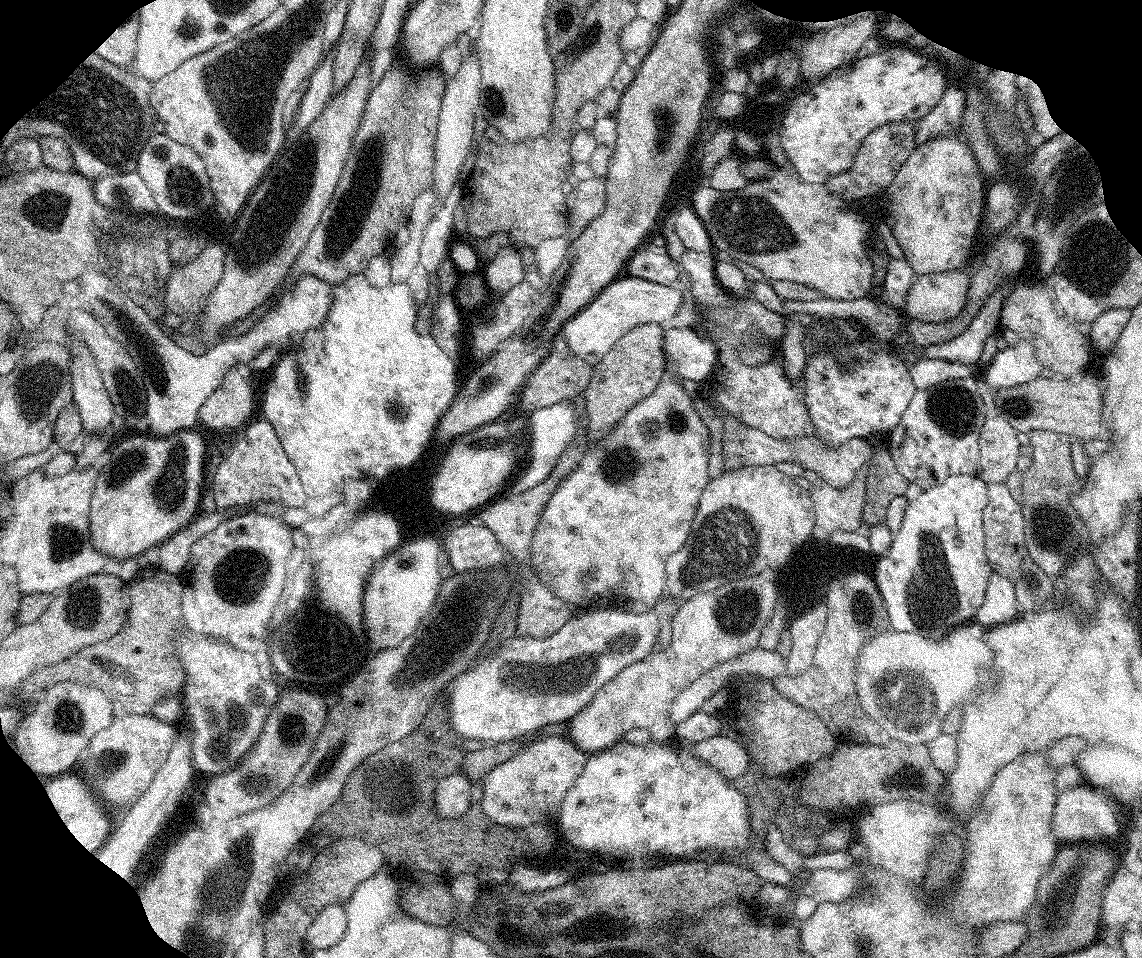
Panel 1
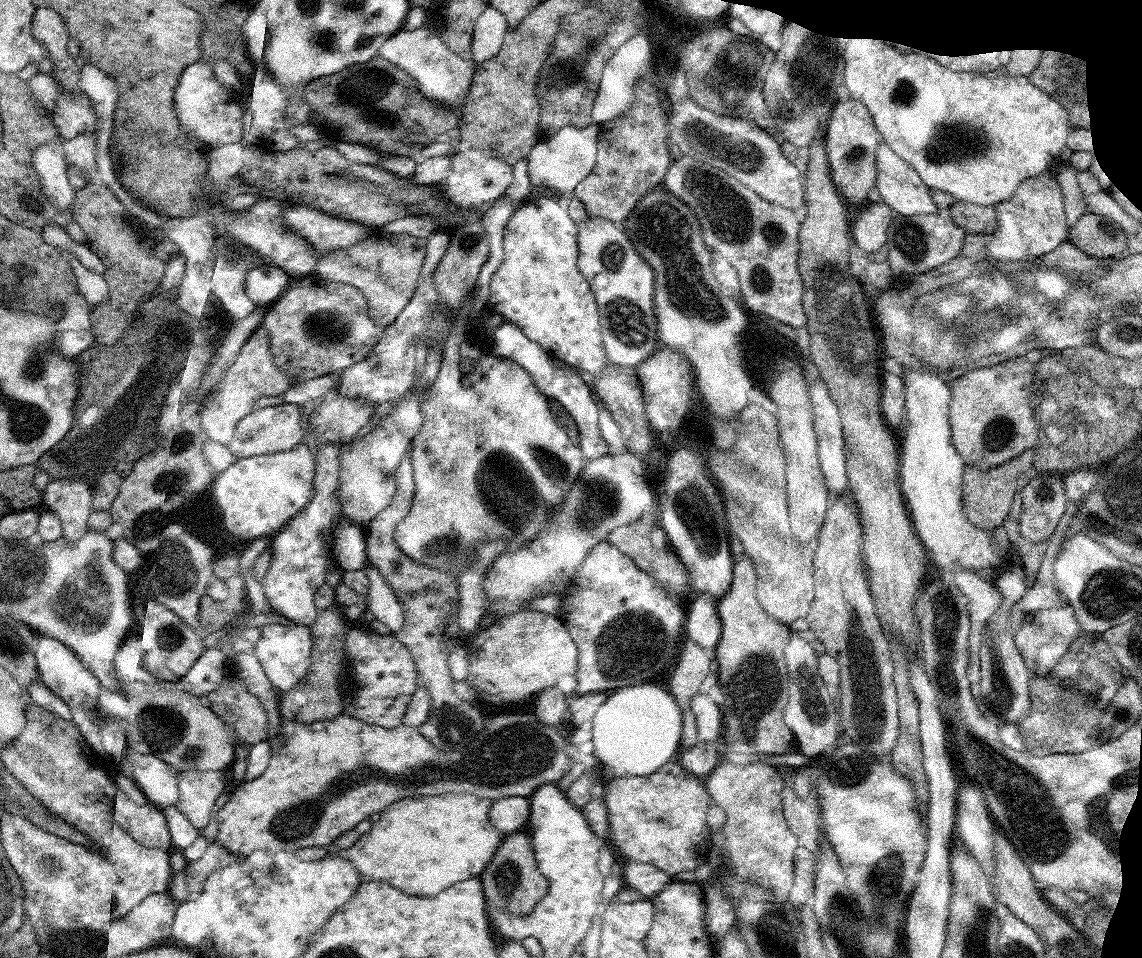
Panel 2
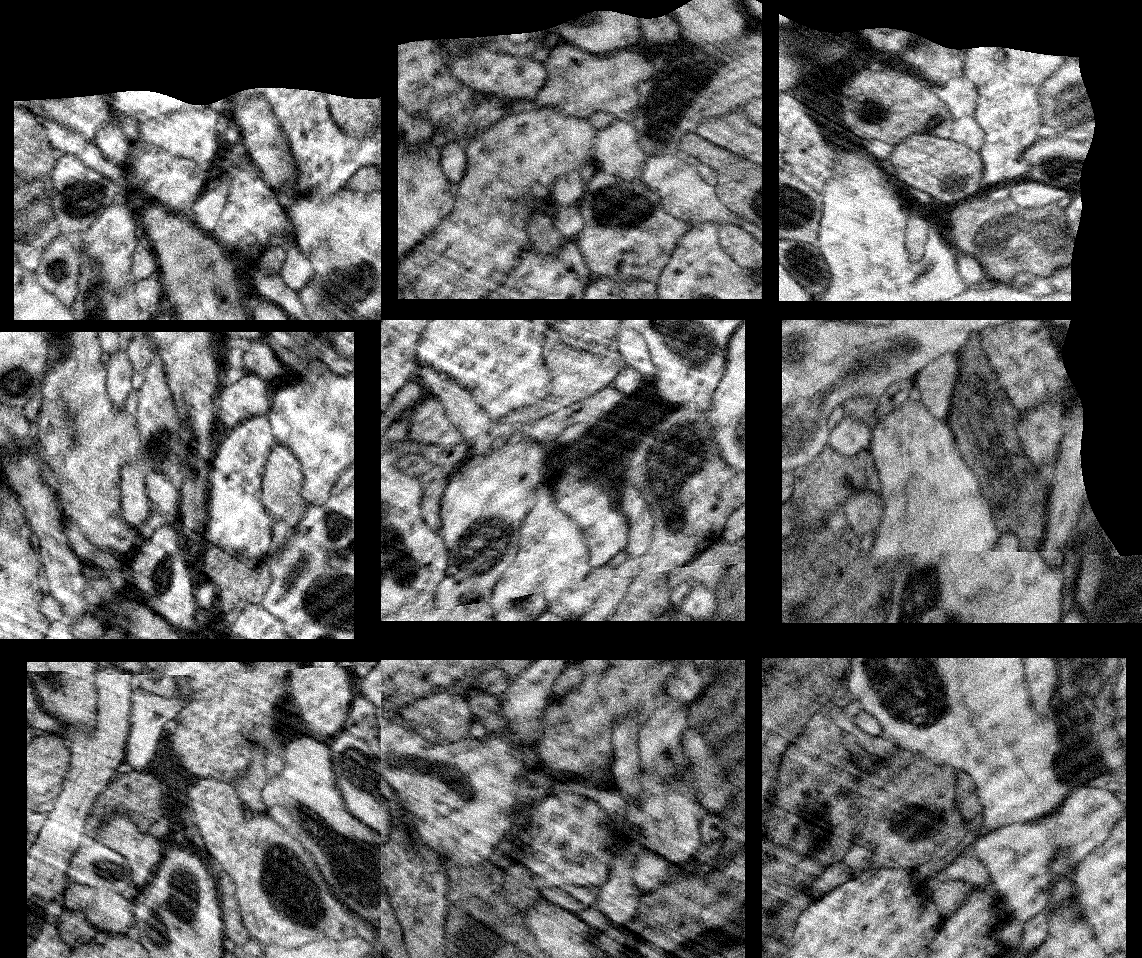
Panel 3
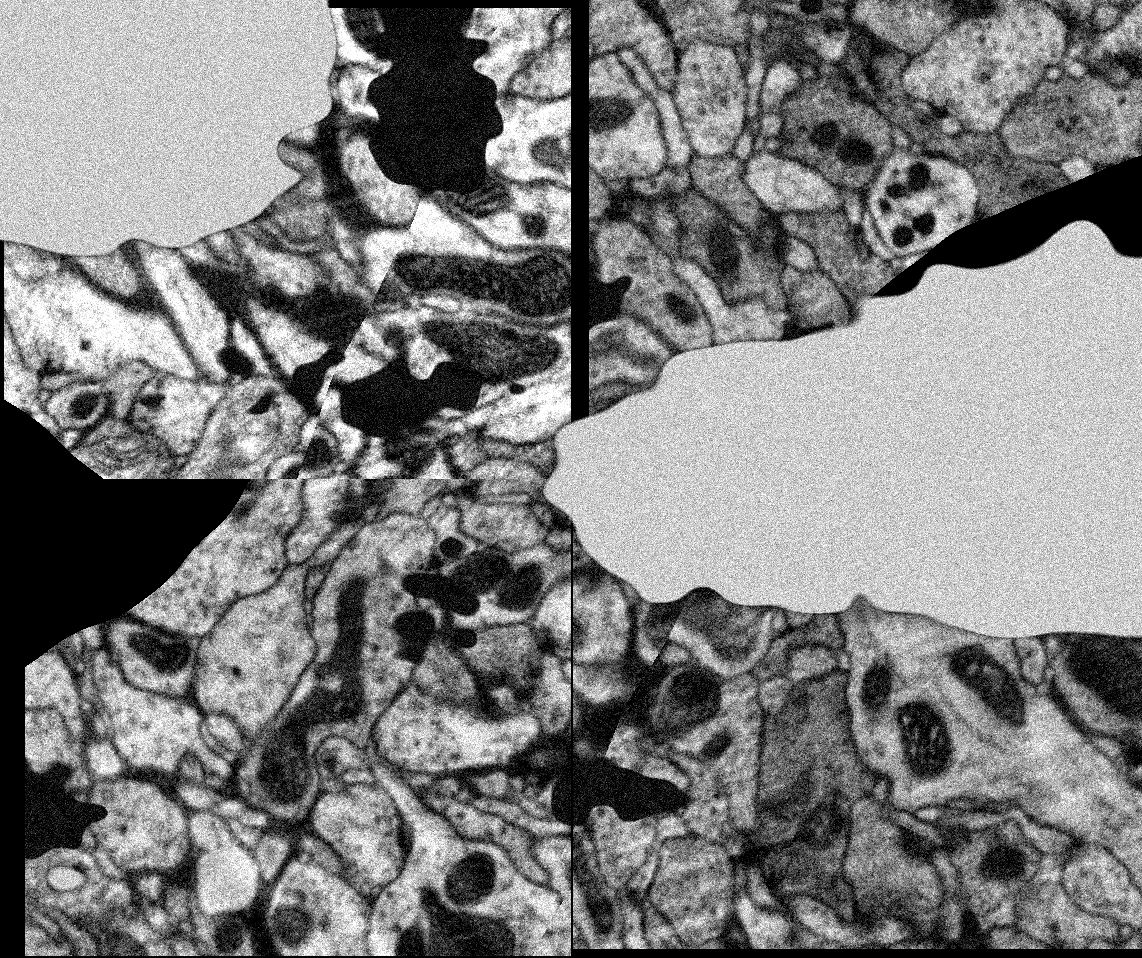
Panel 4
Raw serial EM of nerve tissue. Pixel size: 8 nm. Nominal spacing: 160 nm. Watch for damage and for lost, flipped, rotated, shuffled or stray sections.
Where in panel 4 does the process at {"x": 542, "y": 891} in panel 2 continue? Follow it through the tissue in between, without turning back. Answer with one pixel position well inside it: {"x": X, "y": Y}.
{"x": 167, "y": 664}

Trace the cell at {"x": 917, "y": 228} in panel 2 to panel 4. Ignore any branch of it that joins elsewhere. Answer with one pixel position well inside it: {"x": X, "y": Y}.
{"x": 311, "y": 457}

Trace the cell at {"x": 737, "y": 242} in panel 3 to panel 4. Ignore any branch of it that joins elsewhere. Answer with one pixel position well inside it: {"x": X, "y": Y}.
{"x": 488, "y": 589}

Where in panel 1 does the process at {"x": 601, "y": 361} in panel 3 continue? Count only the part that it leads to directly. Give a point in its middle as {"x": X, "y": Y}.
{"x": 742, "y": 446}

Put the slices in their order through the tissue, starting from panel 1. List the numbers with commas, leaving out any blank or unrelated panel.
1, 3, 4, 2

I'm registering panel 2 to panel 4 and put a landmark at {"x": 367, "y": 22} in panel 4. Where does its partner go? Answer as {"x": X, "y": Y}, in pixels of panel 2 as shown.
{"x": 553, "y": 525}

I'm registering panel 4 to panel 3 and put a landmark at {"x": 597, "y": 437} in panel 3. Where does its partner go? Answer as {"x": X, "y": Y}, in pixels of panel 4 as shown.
{"x": 579, "y": 745}

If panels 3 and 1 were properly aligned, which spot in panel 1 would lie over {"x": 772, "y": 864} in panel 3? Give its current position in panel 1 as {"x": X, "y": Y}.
{"x": 630, "y": 928}

